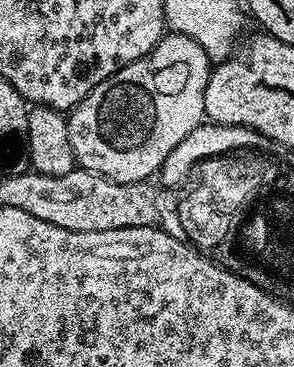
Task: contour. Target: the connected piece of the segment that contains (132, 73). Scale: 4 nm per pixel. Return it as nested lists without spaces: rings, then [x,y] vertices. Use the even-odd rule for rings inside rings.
[[[179,32],[163,35],[151,52],[112,74],[92,89],[68,116],[68,142],[72,142],[75,165],[116,183],[149,181],[153,172],[162,172],[162,163],[177,153],[180,142],[206,120],[204,94],[212,65],[208,54],[192,38]]]

